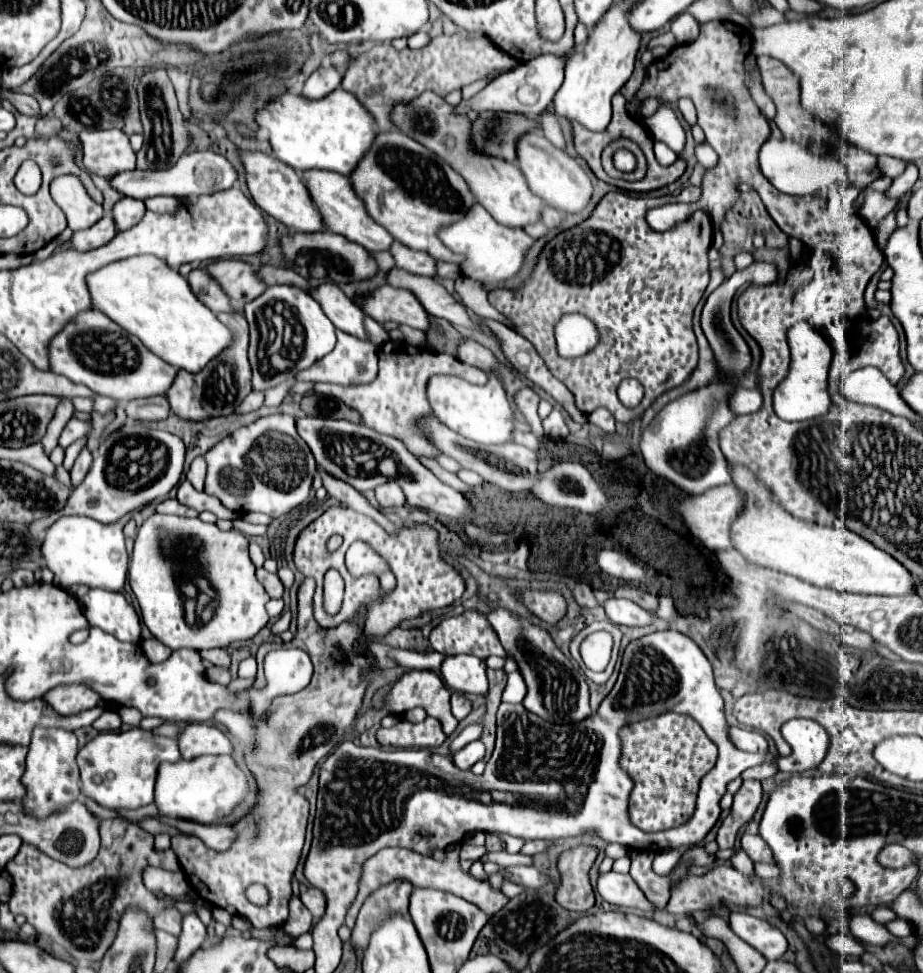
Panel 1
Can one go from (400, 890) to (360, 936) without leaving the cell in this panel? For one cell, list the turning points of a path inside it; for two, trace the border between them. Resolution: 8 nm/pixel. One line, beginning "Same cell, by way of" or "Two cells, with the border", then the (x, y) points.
Same cell, by way of (398, 901), (375, 915)

